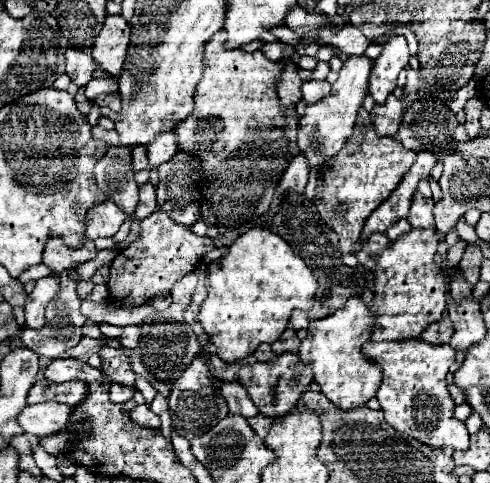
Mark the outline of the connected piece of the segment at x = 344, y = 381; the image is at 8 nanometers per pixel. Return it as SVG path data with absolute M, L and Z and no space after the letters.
M350 296L346 304L326 318L312 320L308 326L308 336L302 340L298 356L312 364L314 380L320 384L322 392L342 410L364 406L378 390L382 380L382 368L362 352L362 344L370 340L376 324L376 310L366 304L362 296Z

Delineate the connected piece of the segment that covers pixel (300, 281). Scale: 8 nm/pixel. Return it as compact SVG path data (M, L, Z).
M250 228L230 246L226 258L220 258L208 266L208 298L200 306L198 322L204 326L210 342L216 346L216 354L226 362L240 362L252 354L262 342L276 342L288 328L288 320L294 308L310 310L314 304L314 292L318 288L312 270L296 256L286 240L266 228Z

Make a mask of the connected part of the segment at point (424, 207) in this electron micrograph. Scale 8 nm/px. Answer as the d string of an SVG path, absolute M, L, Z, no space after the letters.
M418 192L414 194L412 198L412 206L410 206L410 214L408 214L408 222L414 226L414 228L430 228L430 230L436 230L434 226L434 200L430 198L422 198Z

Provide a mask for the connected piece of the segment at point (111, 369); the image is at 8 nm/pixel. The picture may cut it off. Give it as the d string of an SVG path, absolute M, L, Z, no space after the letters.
M104 346L100 348L100 360L102 360L102 370L104 374L116 382L116 384L122 384L122 386L134 386L136 382L136 374L130 366L130 358L126 354L126 348L110 348L110 346Z

